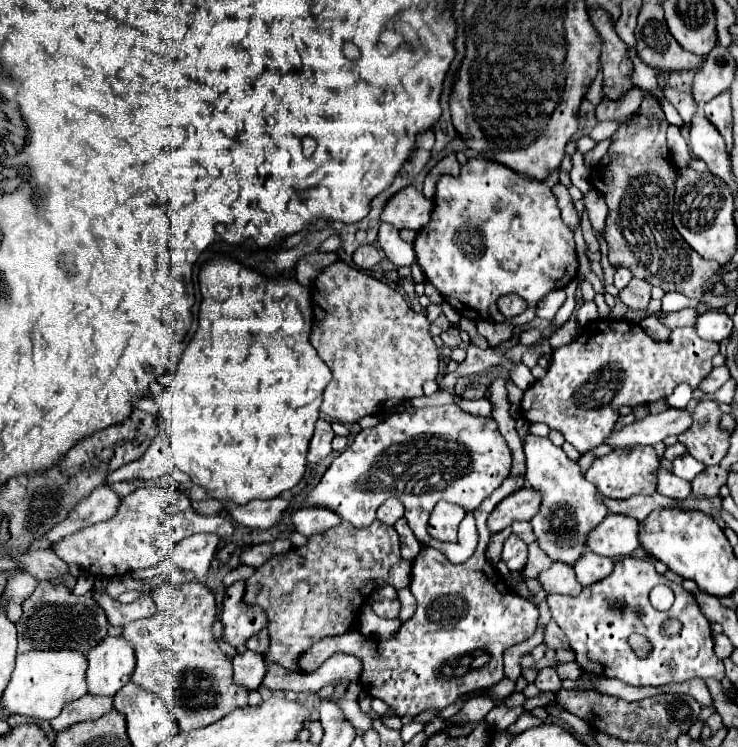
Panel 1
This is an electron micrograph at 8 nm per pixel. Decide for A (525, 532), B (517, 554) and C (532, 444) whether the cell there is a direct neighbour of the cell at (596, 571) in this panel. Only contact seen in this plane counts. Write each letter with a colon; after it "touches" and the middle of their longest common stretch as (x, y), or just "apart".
A: apart
B: apart
C: touches (580, 557)

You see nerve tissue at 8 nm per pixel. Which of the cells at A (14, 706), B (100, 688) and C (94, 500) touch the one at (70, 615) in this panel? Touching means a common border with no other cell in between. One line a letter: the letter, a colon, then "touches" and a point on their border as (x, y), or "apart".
A: touches (54, 649)
B: touches (95, 645)
C: apart

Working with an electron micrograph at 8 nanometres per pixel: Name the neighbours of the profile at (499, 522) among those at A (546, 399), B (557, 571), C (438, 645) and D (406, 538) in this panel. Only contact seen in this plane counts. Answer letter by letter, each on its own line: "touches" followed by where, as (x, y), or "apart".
A: apart
B: apart
C: touches (497, 504)
D: apart

